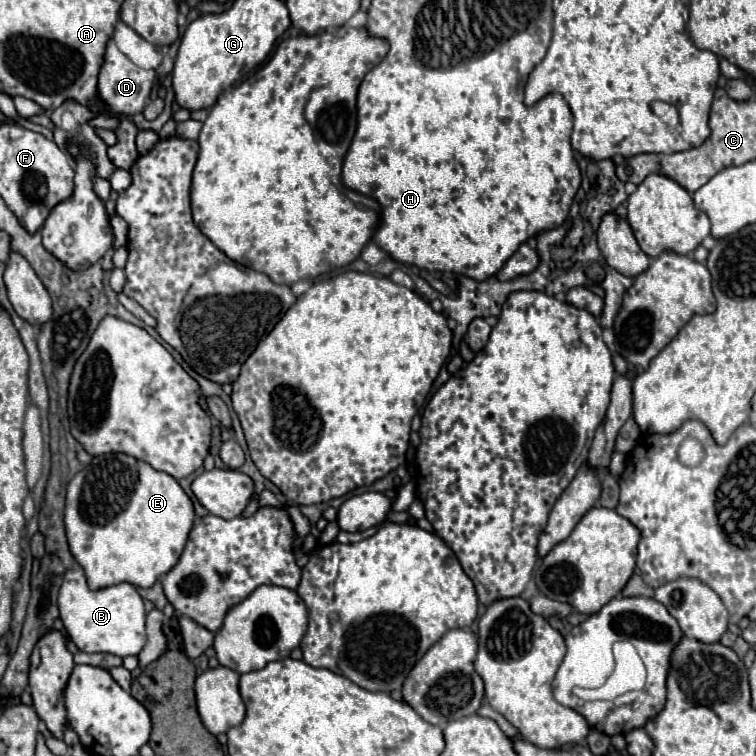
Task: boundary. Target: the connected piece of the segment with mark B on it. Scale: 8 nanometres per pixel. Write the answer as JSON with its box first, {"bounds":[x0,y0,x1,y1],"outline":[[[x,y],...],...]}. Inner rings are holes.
{"bounds":[59,568,145,658],"outline":[[[71,568],[63,576],[63,586],[59,590],[59,616],[67,634],[83,652],[107,652],[125,658],[139,654],[145,646],[145,608],[133,584],[121,582],[93,592],[87,586],[85,572],[81,568]]]}

